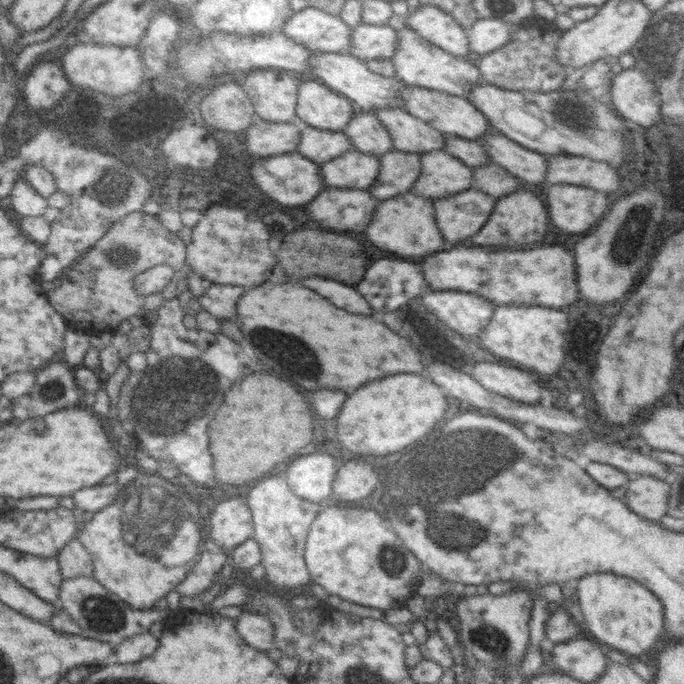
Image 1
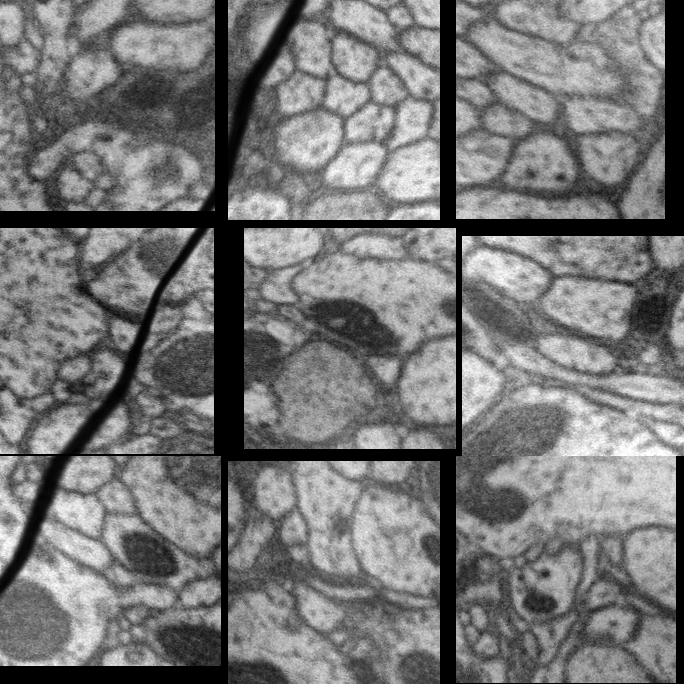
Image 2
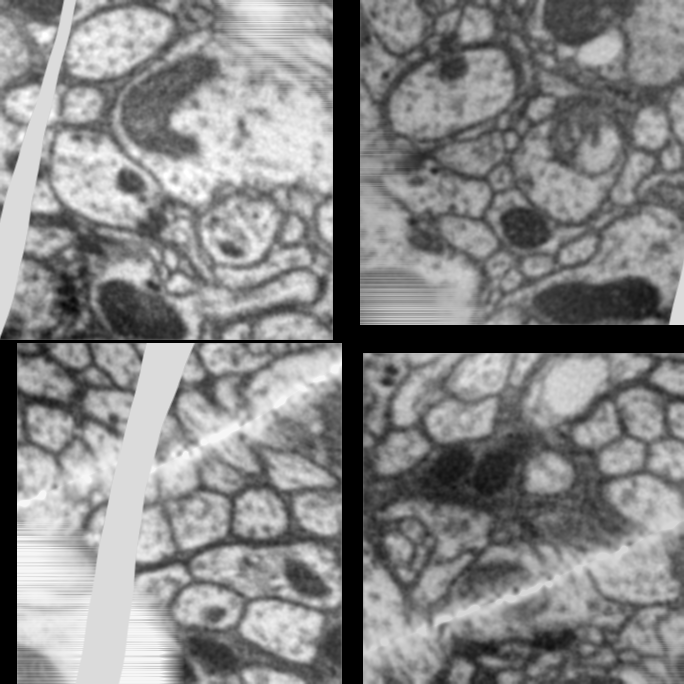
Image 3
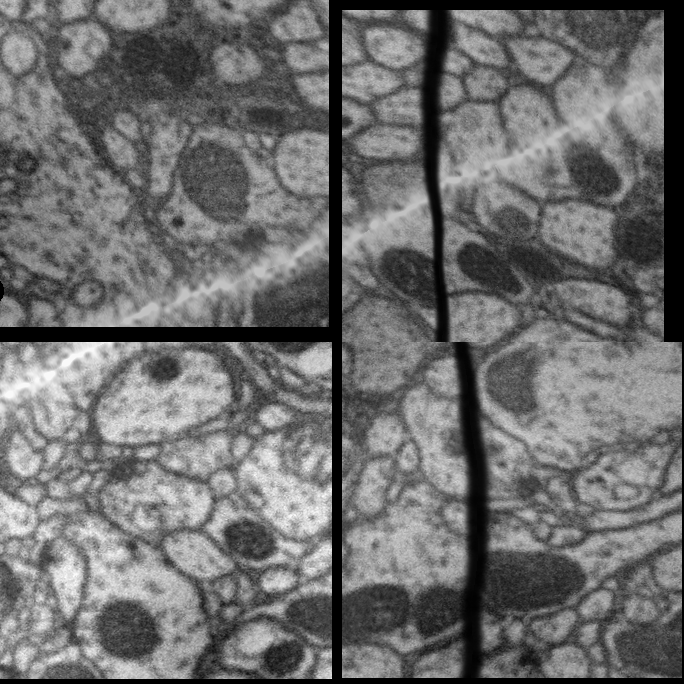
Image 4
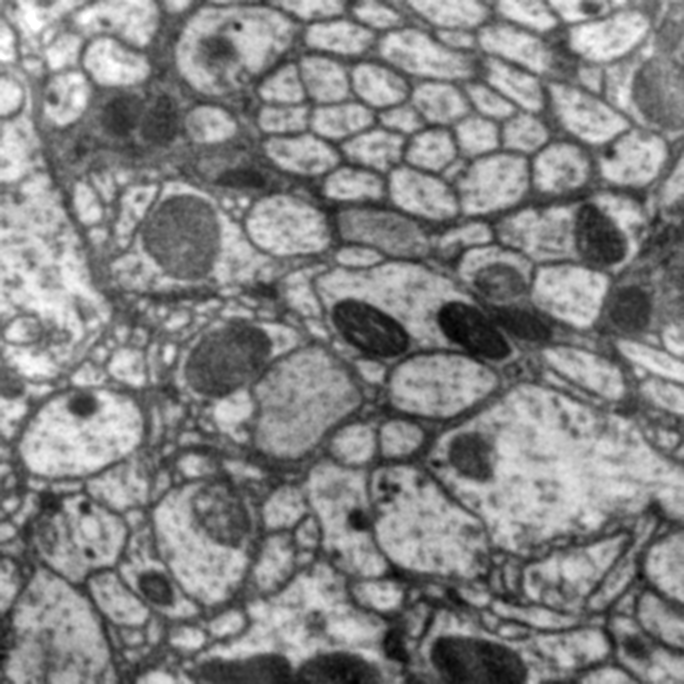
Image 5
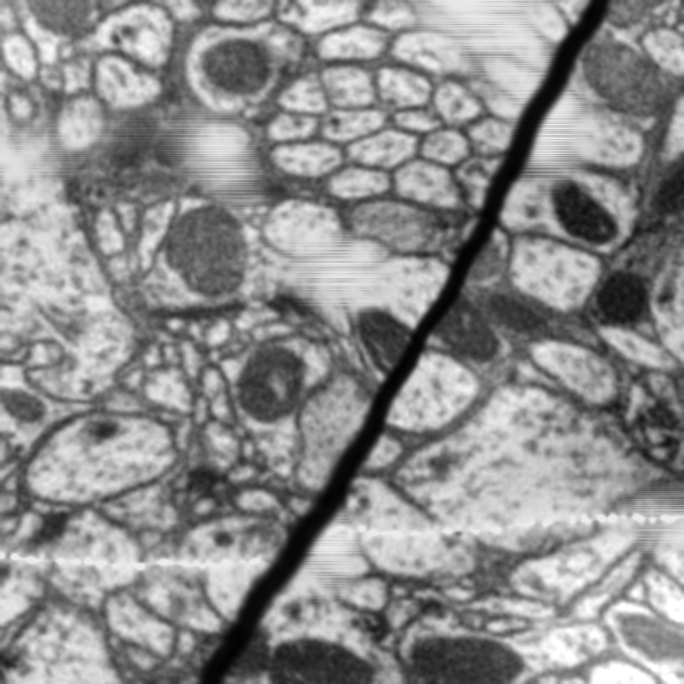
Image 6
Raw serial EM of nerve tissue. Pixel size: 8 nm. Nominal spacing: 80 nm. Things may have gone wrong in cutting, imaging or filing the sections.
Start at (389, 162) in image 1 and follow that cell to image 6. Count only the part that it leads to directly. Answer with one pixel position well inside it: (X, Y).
(447, 146)

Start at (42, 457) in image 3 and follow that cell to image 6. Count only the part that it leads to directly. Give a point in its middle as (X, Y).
(342, 127)

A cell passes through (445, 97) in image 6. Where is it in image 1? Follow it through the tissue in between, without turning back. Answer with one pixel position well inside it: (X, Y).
(410, 135)

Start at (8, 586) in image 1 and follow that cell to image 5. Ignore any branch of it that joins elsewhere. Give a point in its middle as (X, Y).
(119, 605)

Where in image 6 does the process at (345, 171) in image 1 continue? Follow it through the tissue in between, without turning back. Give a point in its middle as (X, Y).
(388, 149)

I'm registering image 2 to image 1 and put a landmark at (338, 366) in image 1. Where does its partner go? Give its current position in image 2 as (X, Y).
(393, 324)

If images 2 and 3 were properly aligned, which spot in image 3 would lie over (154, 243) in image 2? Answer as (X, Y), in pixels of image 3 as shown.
(479, 579)

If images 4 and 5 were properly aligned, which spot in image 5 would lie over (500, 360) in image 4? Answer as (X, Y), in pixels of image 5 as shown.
(463, 432)

